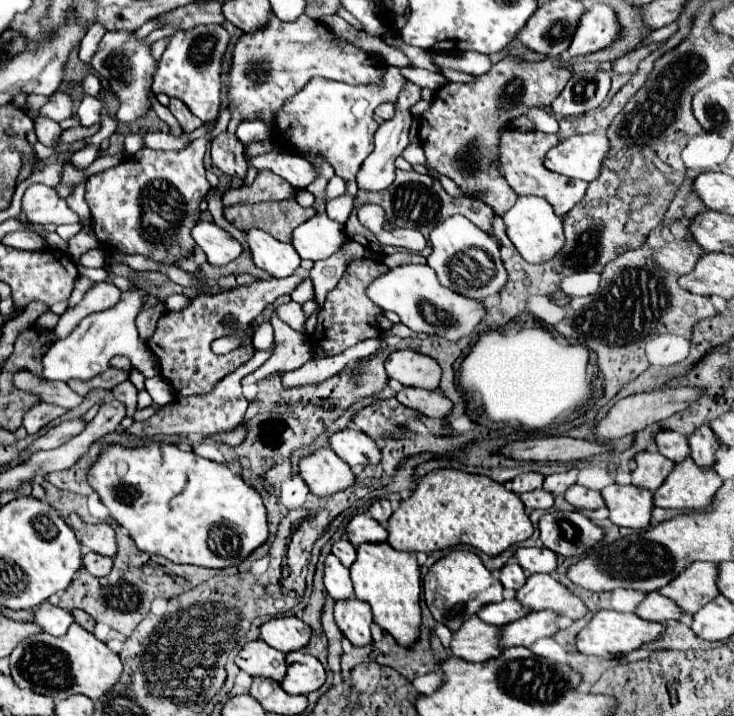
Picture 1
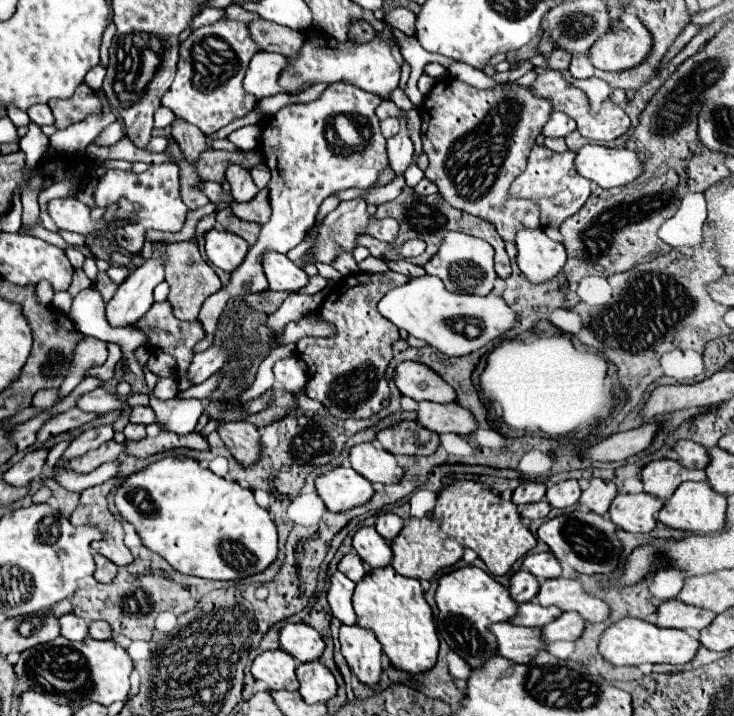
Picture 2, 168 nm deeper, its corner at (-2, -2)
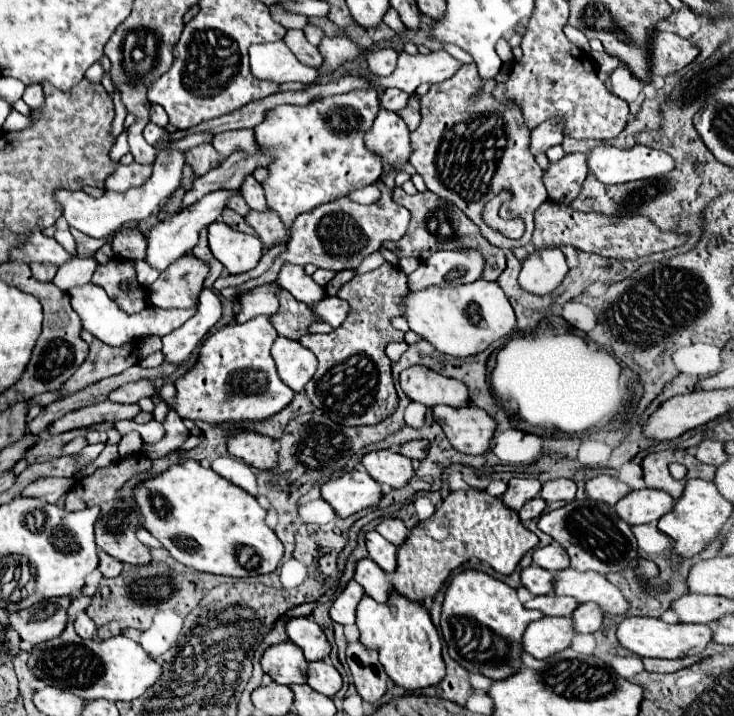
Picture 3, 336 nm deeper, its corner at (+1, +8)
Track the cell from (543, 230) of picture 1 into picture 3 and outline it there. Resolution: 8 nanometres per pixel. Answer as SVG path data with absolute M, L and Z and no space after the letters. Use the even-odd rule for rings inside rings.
M542 249L542 253L534 251L534 253L530 253L530 257L526 261L522 261L522 271L520 271L518 283L524 291L542 297L542 295L552 293L562 283L566 273L568 273L568 265L566 265L564 253L560 249Z

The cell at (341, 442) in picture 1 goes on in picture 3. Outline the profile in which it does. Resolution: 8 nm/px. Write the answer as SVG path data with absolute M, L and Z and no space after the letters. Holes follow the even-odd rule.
M390 449L364 455L362 465L366 467L372 479L376 479L378 483L386 483L392 489L404 487L414 477L412 461Z

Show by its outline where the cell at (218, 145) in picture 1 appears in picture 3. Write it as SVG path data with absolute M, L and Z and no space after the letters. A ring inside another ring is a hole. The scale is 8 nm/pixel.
M246 177L246 181L242 183L240 187L242 191L242 197L246 199L246 203L254 209L254 211L268 211L268 203L266 203L266 197L264 197L264 189L262 185L254 179L254 177Z

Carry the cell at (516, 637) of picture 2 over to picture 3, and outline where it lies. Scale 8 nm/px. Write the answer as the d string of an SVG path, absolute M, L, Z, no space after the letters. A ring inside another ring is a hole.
M544 617L526 629L524 651L536 659L546 659L568 649L574 635L574 621L570 617Z

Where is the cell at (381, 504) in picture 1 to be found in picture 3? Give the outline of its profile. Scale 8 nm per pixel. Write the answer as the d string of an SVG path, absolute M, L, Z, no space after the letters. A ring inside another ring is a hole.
M386 519L386 521L382 521L378 525L376 531L382 537L386 537L390 543L394 543L396 547L400 547L406 541L406 537L408 537L408 529L404 527L404 523L400 519Z

